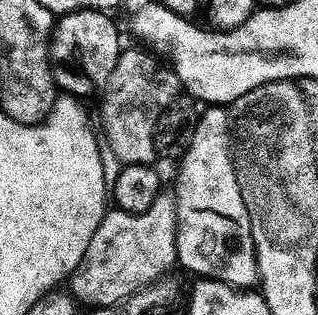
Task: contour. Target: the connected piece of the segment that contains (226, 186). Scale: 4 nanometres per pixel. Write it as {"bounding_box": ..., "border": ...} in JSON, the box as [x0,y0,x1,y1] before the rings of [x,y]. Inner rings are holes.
{"bounding_box":[178,105,259,289],"border":[[[214,105],[201,112],[201,119],[191,147],[180,160],[178,171],[178,262],[192,274],[202,279],[216,279],[229,287],[254,289],[259,286],[256,249],[252,241],[252,225],[248,221],[248,209],[244,197],[240,197],[240,181],[234,168],[232,139],[228,132],[232,127],[232,115],[225,106]]]}

